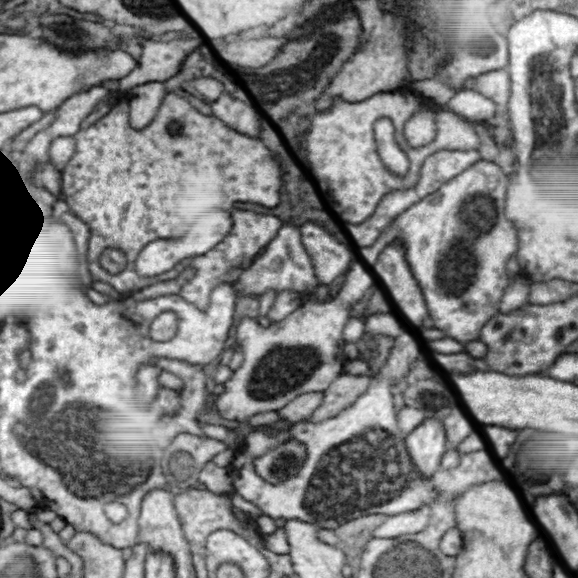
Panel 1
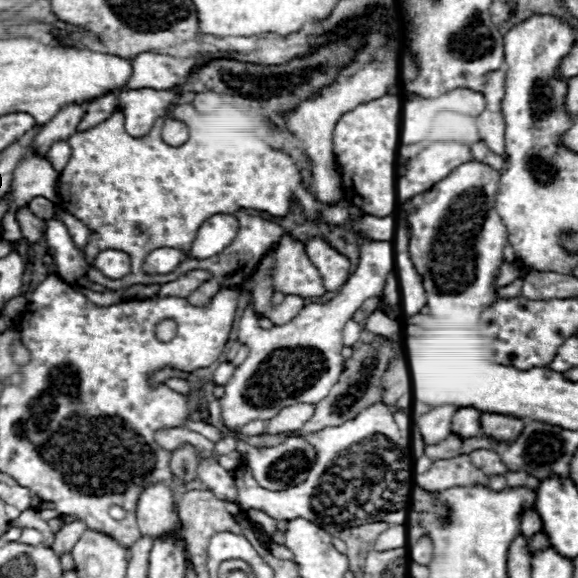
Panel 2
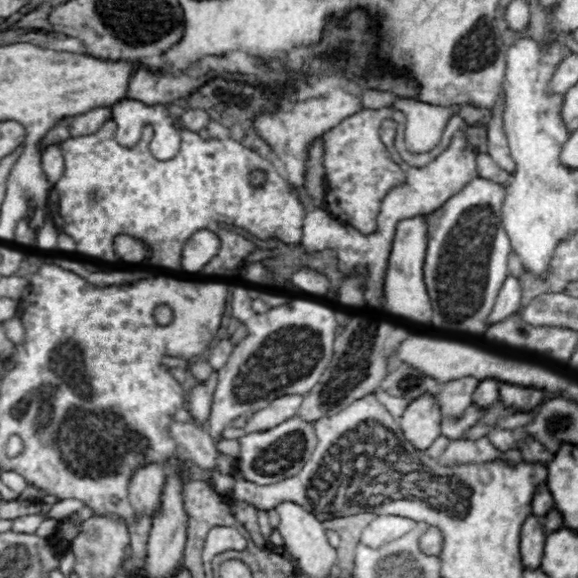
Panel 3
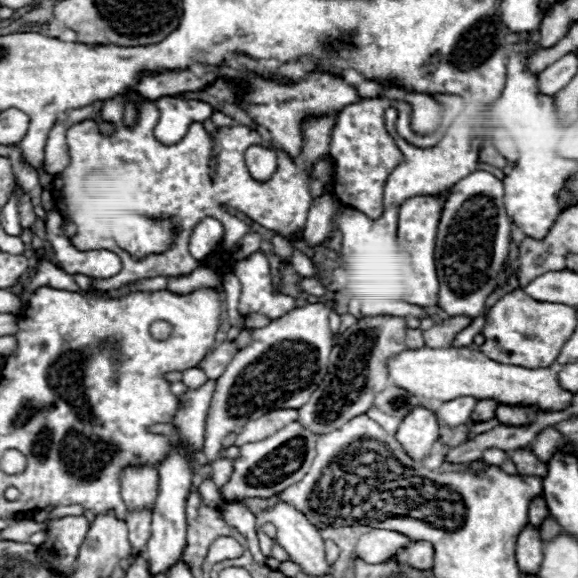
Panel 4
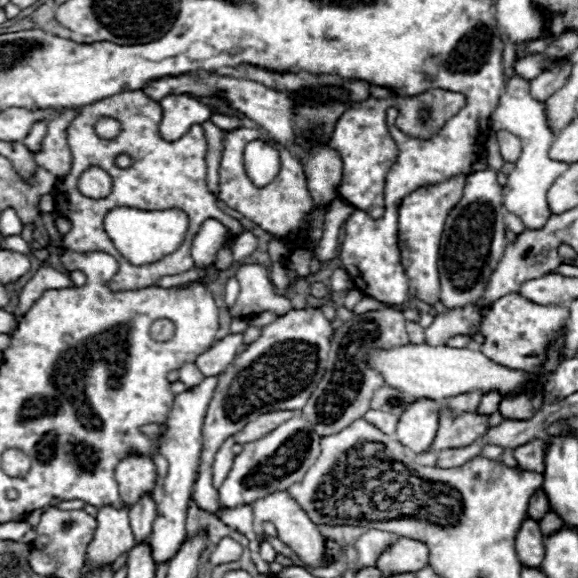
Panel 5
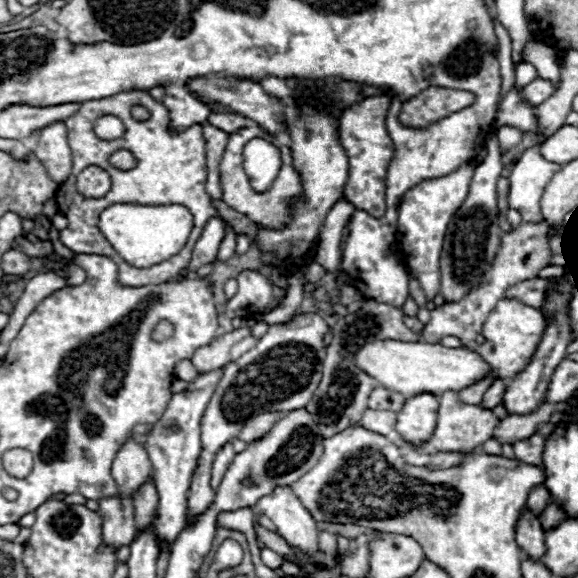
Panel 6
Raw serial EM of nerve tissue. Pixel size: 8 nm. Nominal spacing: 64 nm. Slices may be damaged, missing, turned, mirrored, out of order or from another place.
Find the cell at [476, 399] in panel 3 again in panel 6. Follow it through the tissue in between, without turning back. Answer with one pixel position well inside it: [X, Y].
[494, 396]

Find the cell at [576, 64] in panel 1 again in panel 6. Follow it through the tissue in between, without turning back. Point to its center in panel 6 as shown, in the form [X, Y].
[538, 90]

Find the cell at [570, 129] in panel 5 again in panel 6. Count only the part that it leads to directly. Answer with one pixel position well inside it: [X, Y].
[571, 142]

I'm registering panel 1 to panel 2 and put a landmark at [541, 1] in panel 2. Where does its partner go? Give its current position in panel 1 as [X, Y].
[543, 3]

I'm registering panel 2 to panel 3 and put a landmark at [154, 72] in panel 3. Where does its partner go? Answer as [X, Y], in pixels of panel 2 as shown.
[162, 61]

